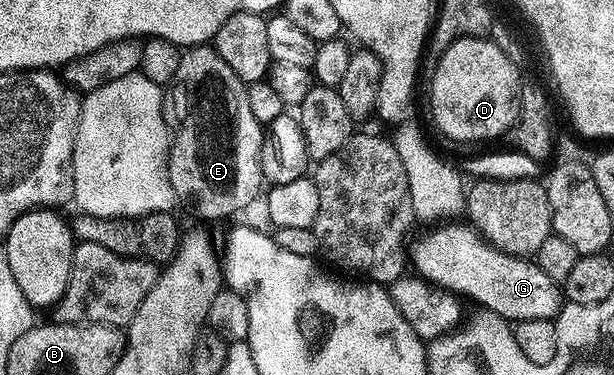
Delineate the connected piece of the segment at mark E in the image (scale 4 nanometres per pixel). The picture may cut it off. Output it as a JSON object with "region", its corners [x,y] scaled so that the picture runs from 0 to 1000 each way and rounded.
{"region":[[[332,117],[300,131],[295,171],[288,171],[288,203],[275,232],[275,336],[282,355],[279,408],[272,413],[275,480],[285,504],[287,531],[306,539],[331,581],[370,581],[396,560],[430,504],[425,459],[425,405],[432,341],[406,291],[402,232],[360,160],[349,120]]]}

